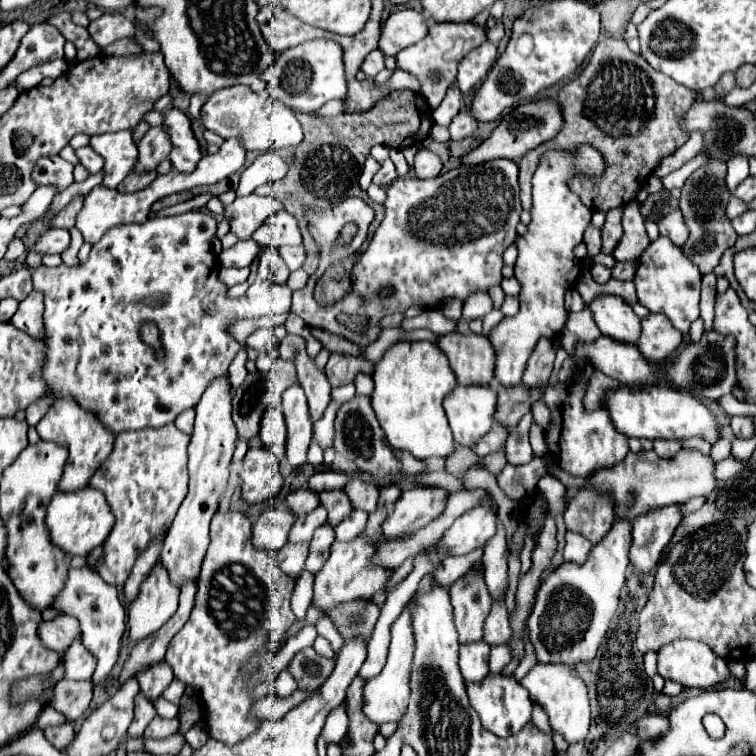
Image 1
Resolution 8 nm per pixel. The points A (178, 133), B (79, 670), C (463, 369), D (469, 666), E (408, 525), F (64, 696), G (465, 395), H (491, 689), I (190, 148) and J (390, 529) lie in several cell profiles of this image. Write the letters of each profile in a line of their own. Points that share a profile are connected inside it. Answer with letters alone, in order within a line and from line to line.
A I
B
C
D
E J
F
G
H

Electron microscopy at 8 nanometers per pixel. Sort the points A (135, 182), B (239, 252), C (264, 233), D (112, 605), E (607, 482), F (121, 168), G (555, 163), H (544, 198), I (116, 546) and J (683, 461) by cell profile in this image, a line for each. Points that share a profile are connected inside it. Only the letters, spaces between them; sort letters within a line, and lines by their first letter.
A
B
C
D
E J
F
G H
I

